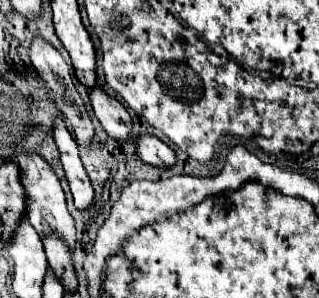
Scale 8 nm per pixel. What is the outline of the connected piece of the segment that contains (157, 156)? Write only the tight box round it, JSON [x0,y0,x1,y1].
[136,133,176,167]

